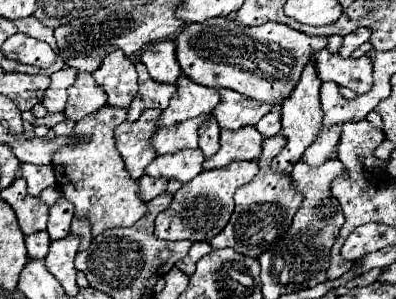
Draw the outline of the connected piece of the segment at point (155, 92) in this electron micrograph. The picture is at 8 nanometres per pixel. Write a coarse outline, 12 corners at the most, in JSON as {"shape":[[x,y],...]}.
{"shape":[[142,61],[128,121],[146,109],[166,109],[174,85],[152,81]]}

